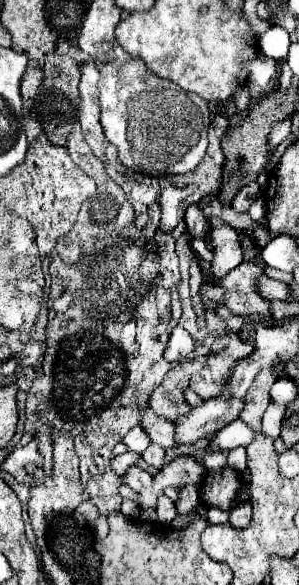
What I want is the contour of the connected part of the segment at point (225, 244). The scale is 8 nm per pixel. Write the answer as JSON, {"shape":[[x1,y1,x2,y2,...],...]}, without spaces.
{"shape":[[212,222,210,238,214,242,212,274,214,274,214,278,224,278,230,270,234,270,236,266,242,264,238,232,224,222]]}

